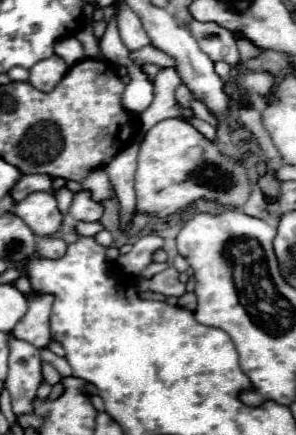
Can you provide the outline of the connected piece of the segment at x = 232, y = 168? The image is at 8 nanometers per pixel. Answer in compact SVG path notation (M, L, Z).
M173 117L173 119L163 119L155 127L151 127L145 139L141 141L139 153L137 153L135 191L137 191L137 211L165 217L165 215L177 213L179 209L187 207L197 199L217 199L223 205L235 205L241 209L251 195L251 183L247 179L247 171L243 165L235 165L229 157L221 155L217 145L205 139L191 123L187 123L185 119Z

